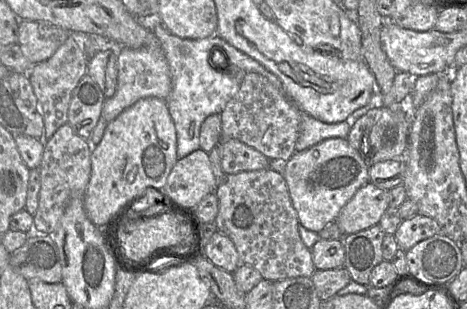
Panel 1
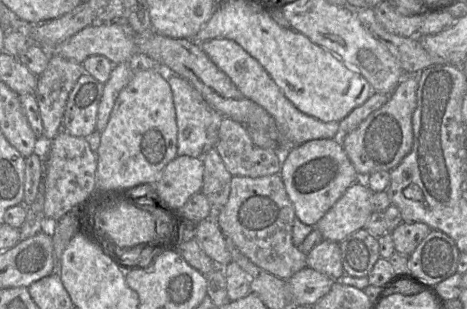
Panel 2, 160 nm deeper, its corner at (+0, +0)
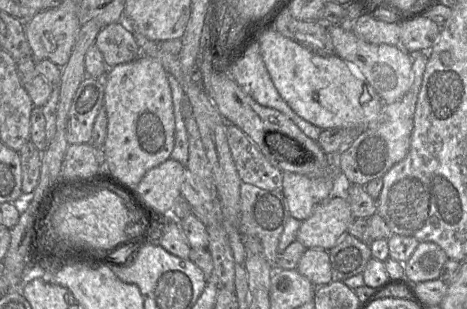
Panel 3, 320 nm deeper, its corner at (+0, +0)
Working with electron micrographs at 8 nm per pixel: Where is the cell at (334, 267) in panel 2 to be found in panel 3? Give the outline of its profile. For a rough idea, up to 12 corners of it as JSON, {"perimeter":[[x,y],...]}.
{"perimeter":[[306,249],[296,270],[315,287],[333,281],[329,251]]}

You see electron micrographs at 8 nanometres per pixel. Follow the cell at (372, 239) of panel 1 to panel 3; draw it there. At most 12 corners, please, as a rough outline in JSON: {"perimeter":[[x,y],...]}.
{"perimeter":[[346,234],[329,250],[333,281],[362,274],[370,242]]}

